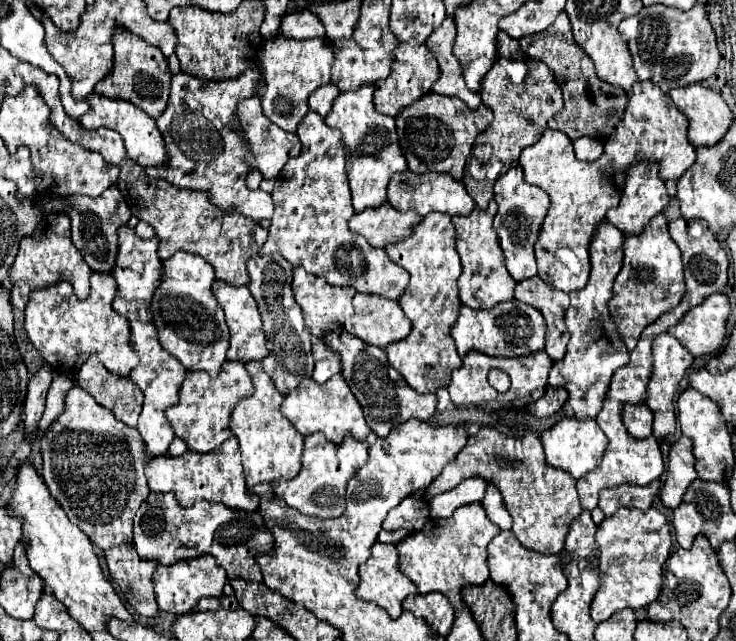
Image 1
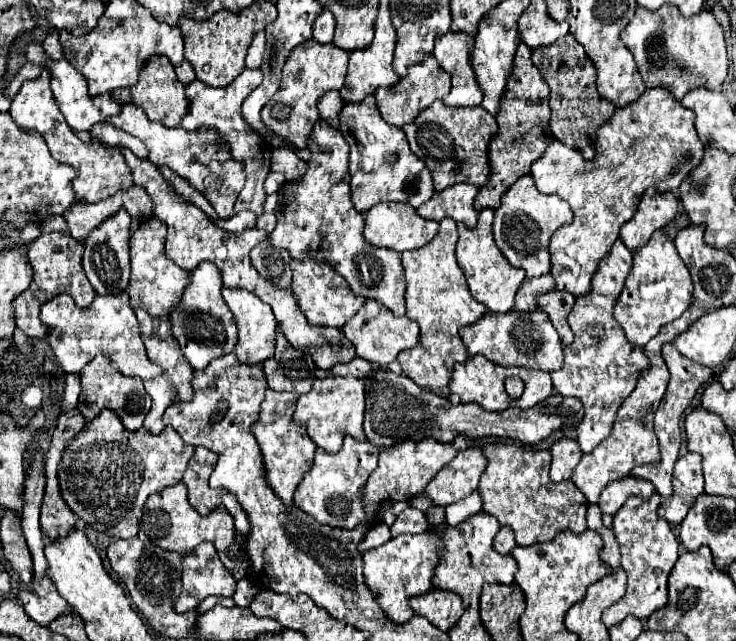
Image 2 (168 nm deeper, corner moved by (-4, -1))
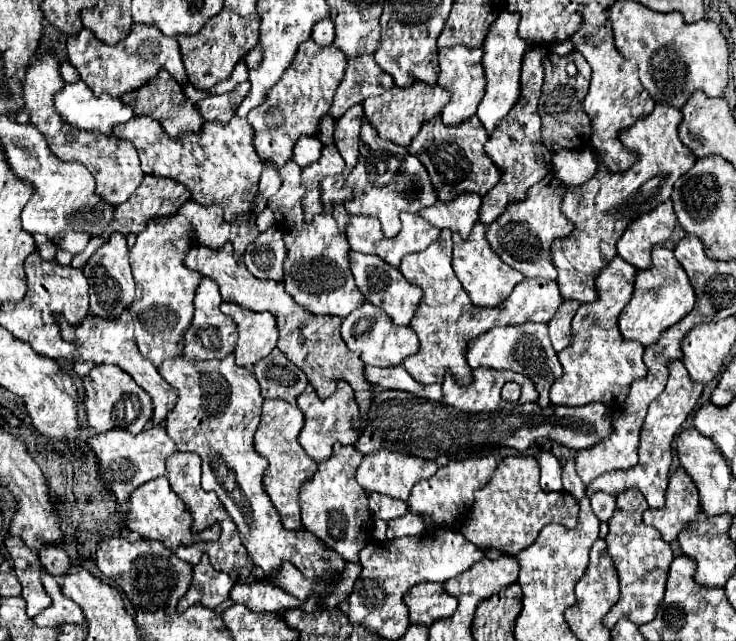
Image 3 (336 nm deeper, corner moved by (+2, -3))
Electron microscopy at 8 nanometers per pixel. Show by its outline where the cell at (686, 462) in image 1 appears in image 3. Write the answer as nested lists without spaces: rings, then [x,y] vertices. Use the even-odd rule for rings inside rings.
[[[683,469],[671,475],[665,499],[667,501],[663,509],[647,509],[643,513],[643,523],[661,531],[661,537],[667,543],[673,543],[677,541],[679,533],[697,519],[697,513],[701,511],[697,487]]]

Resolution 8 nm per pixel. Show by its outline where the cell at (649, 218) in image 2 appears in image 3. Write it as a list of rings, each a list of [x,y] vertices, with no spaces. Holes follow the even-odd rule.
[[[667,199],[627,227],[623,237],[617,241],[619,257],[637,269],[651,267],[651,249],[671,237],[675,223],[677,217],[673,211],[673,201]]]

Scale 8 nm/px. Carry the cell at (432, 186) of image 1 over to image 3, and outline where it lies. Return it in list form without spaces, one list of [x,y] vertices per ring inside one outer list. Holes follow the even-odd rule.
[[[467,193],[459,195],[449,203],[437,201],[435,205],[421,209],[419,215],[427,219],[431,225],[439,229],[451,229],[459,233],[463,239],[467,239],[475,221],[479,219],[479,207],[481,207],[481,197],[475,193]]]

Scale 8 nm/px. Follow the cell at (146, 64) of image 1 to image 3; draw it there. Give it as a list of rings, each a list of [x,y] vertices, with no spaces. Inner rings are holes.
[[[159,71],[159,75],[155,79],[151,79],[147,85],[139,87],[137,91],[133,93],[127,93],[121,97],[127,105],[133,107],[133,111],[137,115],[147,115],[151,119],[157,119],[161,123],[161,127],[175,139],[179,135],[185,135],[185,133],[199,133],[201,127],[203,127],[203,119],[199,115],[199,111],[195,111],[195,105],[185,97],[181,85],[171,79],[171,75],[167,71]]]

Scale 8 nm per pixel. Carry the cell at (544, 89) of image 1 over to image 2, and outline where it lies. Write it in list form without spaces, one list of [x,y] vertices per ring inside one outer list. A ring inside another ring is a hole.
[[[527,45],[517,47],[517,55],[513,59],[513,71],[509,75],[505,93],[501,97],[501,105],[497,111],[497,125],[499,131],[491,139],[489,145],[489,167],[491,175],[489,181],[479,189],[475,197],[475,209],[481,211],[485,207],[497,209],[501,195],[521,177],[527,175],[531,169],[531,163],[543,155],[543,151],[553,141],[553,135],[549,133],[549,85],[537,71],[537,67],[531,63],[531,49]]]

